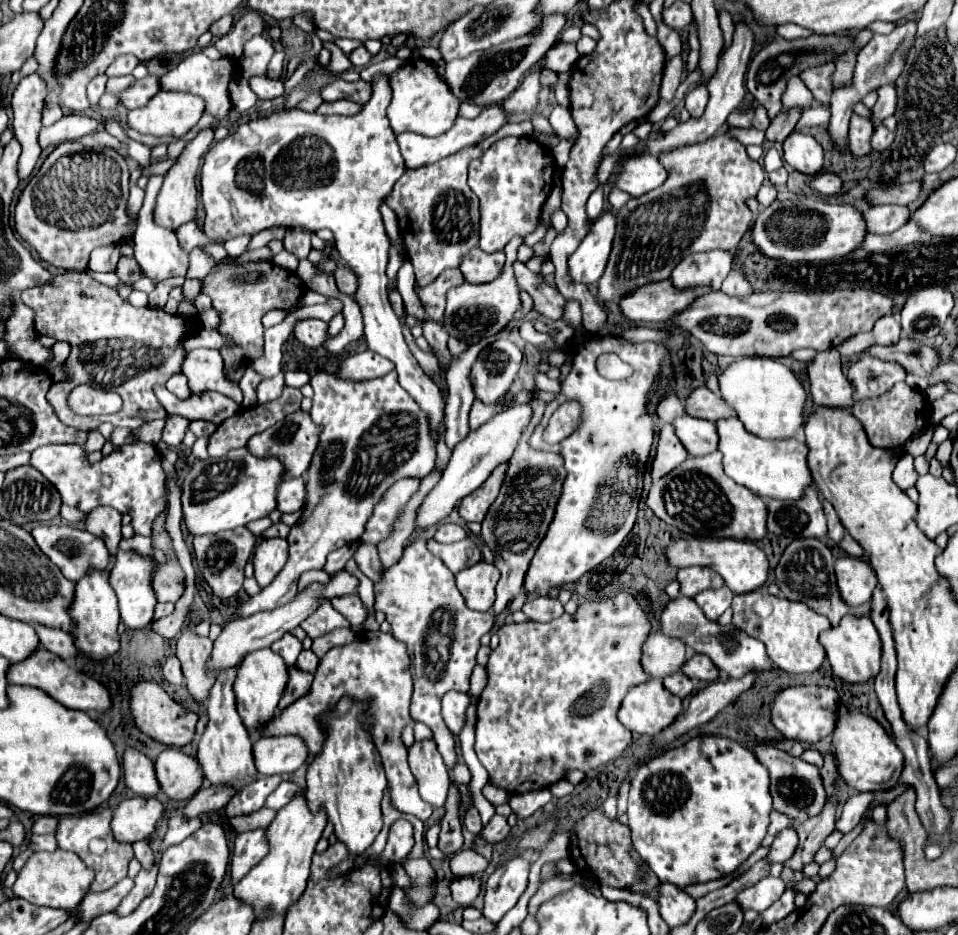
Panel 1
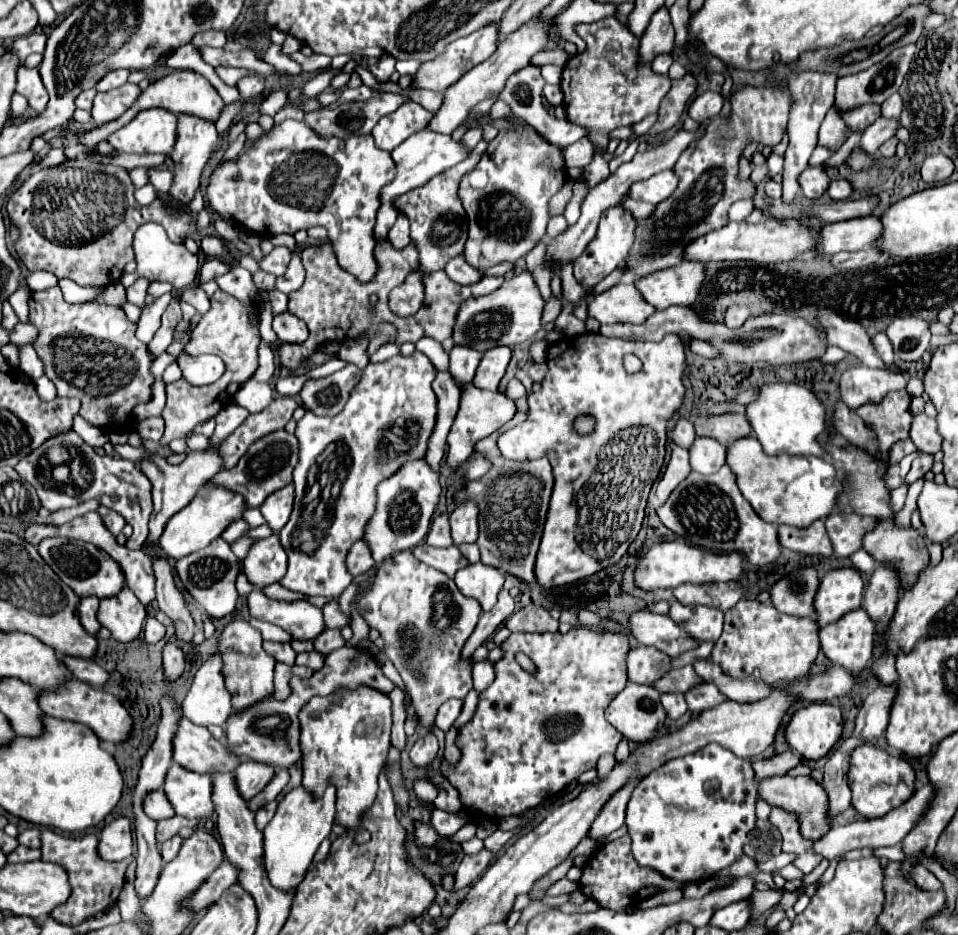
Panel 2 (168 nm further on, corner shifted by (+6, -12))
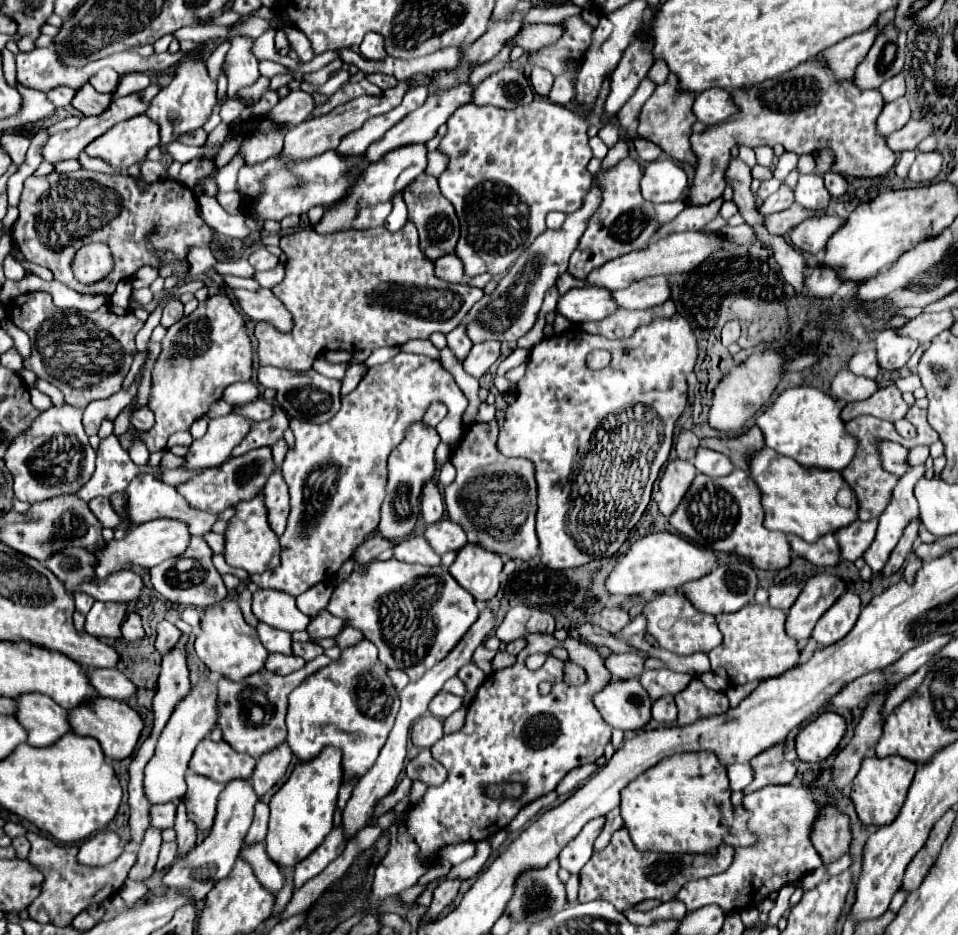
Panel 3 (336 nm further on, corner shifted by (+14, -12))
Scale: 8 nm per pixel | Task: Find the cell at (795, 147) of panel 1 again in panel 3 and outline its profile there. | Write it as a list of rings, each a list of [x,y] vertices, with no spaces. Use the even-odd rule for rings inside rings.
[[[800,175],[794,195],[796,201],[806,209],[826,209],[830,203],[830,195],[820,175]]]

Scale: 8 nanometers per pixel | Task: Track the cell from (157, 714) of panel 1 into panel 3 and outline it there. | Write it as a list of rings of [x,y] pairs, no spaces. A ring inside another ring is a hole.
[[[208,737],[200,741],[190,759],[190,769],[194,773],[218,783],[228,783],[230,779],[248,779],[254,771],[254,765],[256,761],[250,755],[234,751],[224,741],[214,743]]]

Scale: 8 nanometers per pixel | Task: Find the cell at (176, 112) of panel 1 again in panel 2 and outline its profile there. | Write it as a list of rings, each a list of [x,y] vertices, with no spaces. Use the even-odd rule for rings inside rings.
[[[146,109],[144,113],[138,113],[138,117],[134,117],[128,125],[124,125],[116,133],[112,133],[108,137],[108,143],[116,151],[136,153],[136,155],[170,153],[172,147],[174,147],[174,117],[176,115],[174,113],[166,113],[166,109]]]

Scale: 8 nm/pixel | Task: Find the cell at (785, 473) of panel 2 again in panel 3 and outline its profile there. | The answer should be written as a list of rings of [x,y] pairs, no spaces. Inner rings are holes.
[[[770,447],[750,451],[748,465],[750,477],[762,493],[766,529],[792,533],[808,543],[814,543],[818,537],[834,533],[856,519],[856,497],[838,471],[802,469],[802,465],[798,465],[794,459],[782,457]]]

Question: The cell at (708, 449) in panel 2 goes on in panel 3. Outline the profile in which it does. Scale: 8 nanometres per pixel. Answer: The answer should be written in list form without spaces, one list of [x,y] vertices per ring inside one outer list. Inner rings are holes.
[[[698,447],[698,453],[694,457],[694,467],[710,477],[724,477],[728,473],[732,473],[732,463],[726,455],[710,451],[706,447]]]

